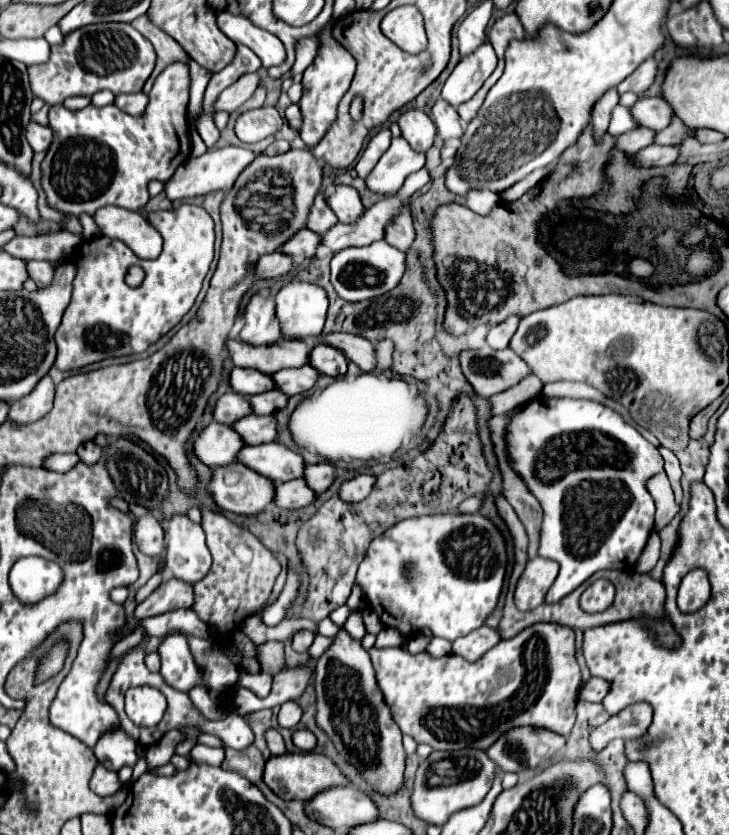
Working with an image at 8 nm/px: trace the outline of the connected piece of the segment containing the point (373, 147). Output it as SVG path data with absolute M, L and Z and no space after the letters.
M382 129L378 135L374 135L368 143L368 147L364 149L360 161L356 163L356 171L358 175L364 179L368 177L370 169L378 163L378 159L384 155L384 151L390 147L390 131L388 129Z

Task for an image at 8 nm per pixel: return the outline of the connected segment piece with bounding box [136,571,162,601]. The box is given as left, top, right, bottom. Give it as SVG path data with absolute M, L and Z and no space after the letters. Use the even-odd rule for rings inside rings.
M158 571L158 573L156 573L156 575L154 575L154 577L152 577L152 579L150 579L142 589L140 589L140 591L138 591L138 595L136 595L138 601L142 601L144 597L148 597L148 595L150 595L150 593L160 585L160 583L162 583L162 571Z

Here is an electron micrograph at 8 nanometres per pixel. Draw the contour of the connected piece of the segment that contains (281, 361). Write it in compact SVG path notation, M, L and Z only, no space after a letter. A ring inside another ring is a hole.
M228 341L228 353L236 367L250 367L262 373L276 373L288 367L308 365L308 353L312 347L306 341L276 341L266 347L254 347L248 343Z

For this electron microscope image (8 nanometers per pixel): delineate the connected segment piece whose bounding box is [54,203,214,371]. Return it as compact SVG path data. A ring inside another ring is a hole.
M182 205L174 211L158 211L158 213L148 213L146 215L150 223L160 231L164 239L164 249L158 259L144 261L136 259L136 255L120 241L110 241L108 237L92 237L84 239L76 253L72 253L72 261L78 267L76 279L74 279L74 291L72 291L72 301L64 311L62 325L56 331L56 345L58 345L58 357L54 367L60 371L70 371L70 369L80 369L84 365L98 363L108 357L122 357L130 353L142 353L146 351L152 343L156 343L162 335L166 335L180 319L190 311L194 305L202 281L210 269L210 263L214 259L214 223L212 217L198 205ZM132 265L140 265L146 271L146 277L138 289L130 289L124 283L126 269Z

